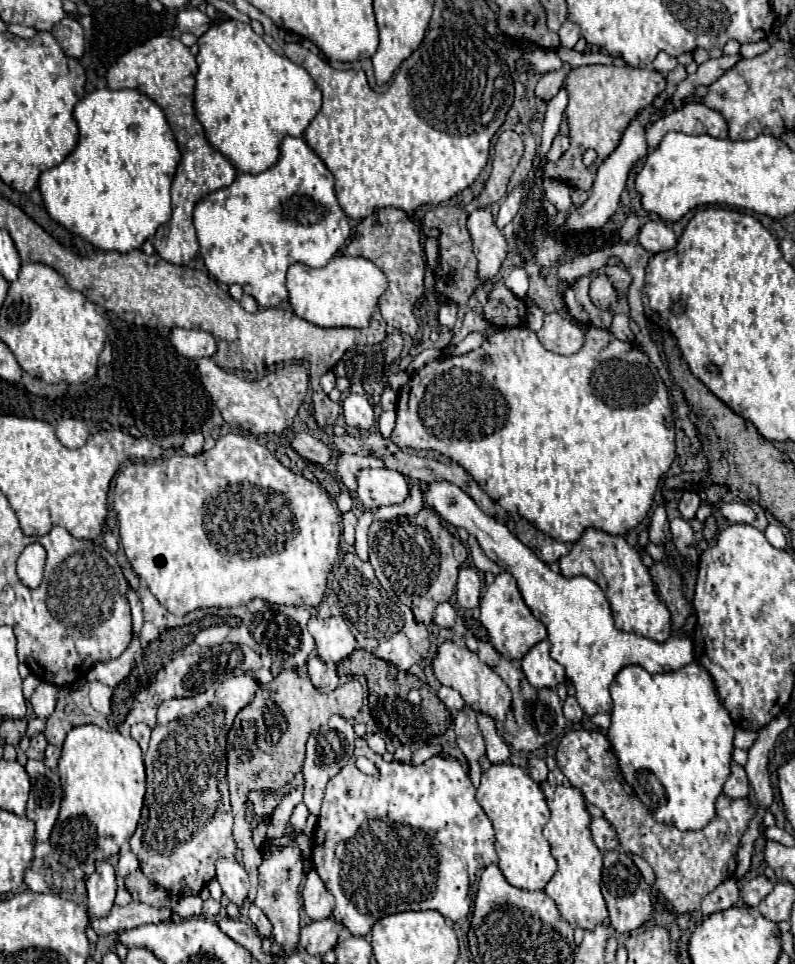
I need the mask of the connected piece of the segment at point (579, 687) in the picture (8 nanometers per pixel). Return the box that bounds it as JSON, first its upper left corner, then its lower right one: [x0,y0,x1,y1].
[424,482,694,716]

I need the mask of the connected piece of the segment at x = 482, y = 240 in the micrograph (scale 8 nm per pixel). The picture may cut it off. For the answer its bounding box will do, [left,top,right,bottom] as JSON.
[468,208,506,282]

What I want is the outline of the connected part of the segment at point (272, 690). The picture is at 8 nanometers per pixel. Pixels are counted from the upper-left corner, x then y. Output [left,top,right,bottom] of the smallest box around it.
[226,670,362,902]

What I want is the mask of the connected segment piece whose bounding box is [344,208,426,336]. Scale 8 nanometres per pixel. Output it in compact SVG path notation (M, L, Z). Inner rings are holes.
M382 208L376 214L364 218L356 226L356 234L352 242L344 250L346 256L362 256L374 262L388 278L388 290L380 298L380 314L382 320L400 330L402 334L414 336L418 332L418 318L414 316L414 302L424 294L424 250L420 242L420 230L416 224L406 216L406 212L398 208Z

